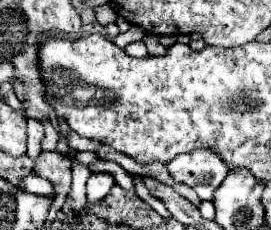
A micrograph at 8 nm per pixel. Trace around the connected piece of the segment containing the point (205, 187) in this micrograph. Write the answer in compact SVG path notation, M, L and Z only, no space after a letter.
M200 148L170 160L168 172L176 180L192 186L200 200L212 200L228 174L228 164L212 148Z

